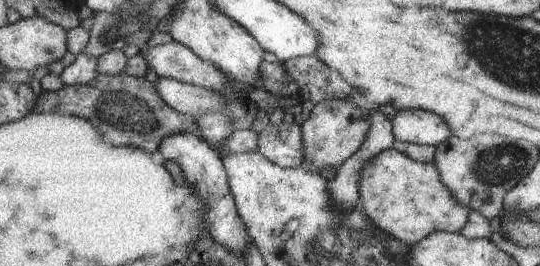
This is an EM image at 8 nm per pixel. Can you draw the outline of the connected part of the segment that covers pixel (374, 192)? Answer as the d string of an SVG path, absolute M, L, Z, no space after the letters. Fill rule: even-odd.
M392 147L378 153L363 166L360 203L375 226L410 245L436 231L460 232L468 223L471 211L454 200L452 192L441 181L435 163L418 162Z

